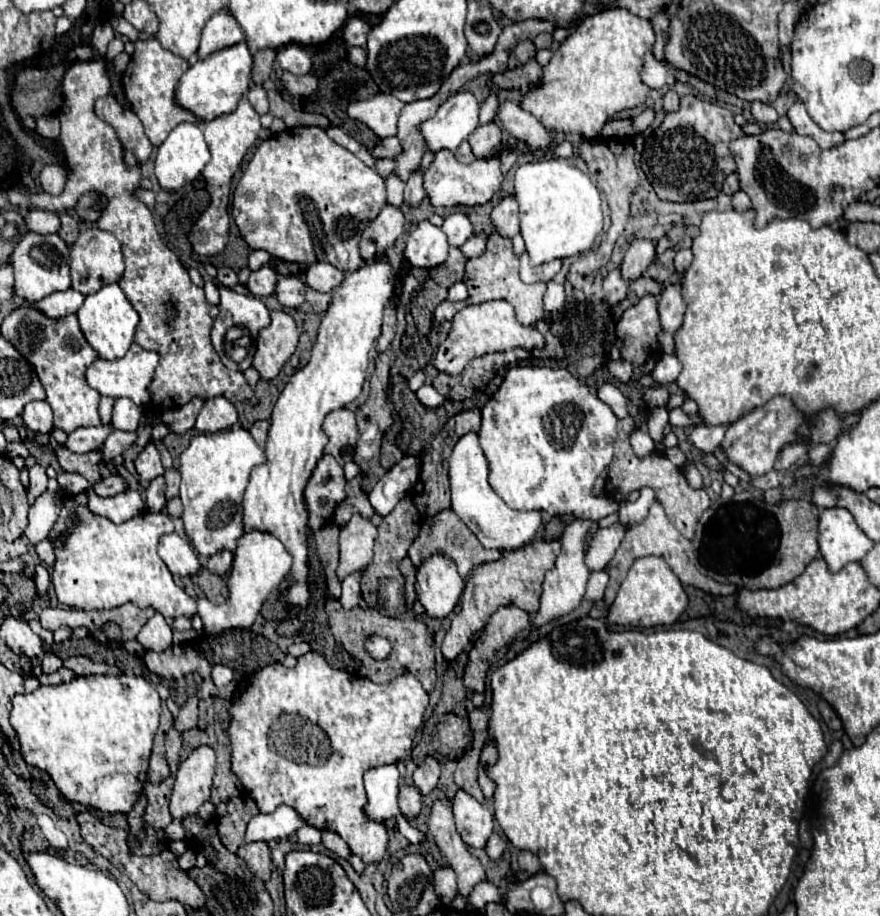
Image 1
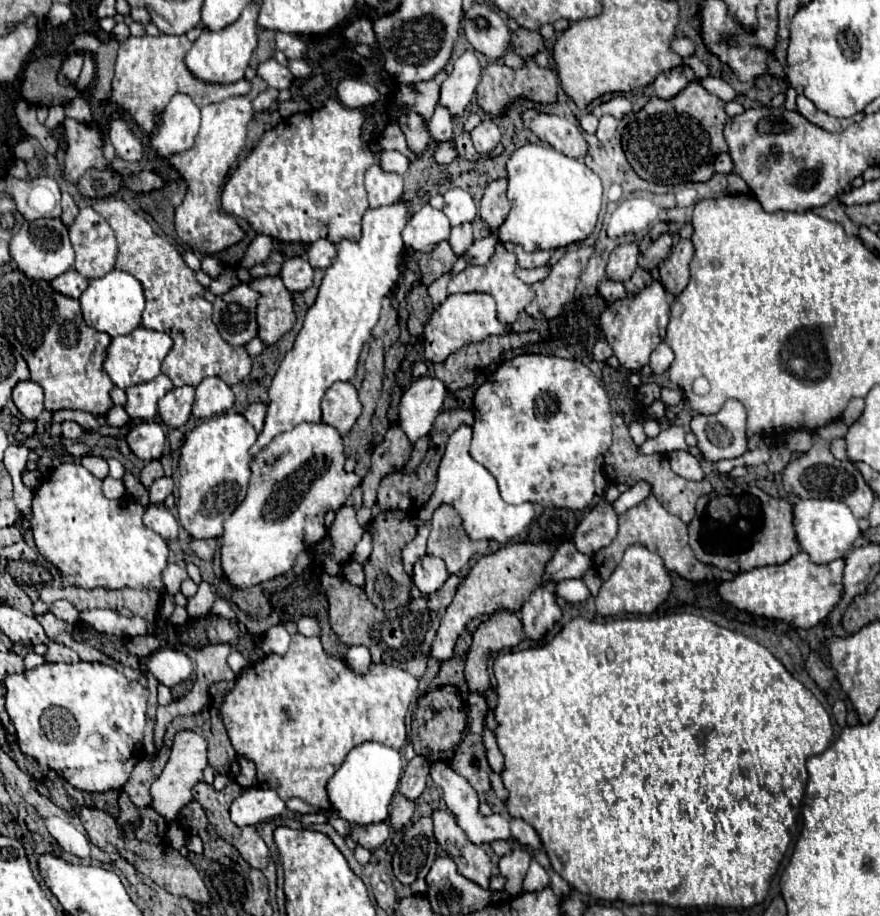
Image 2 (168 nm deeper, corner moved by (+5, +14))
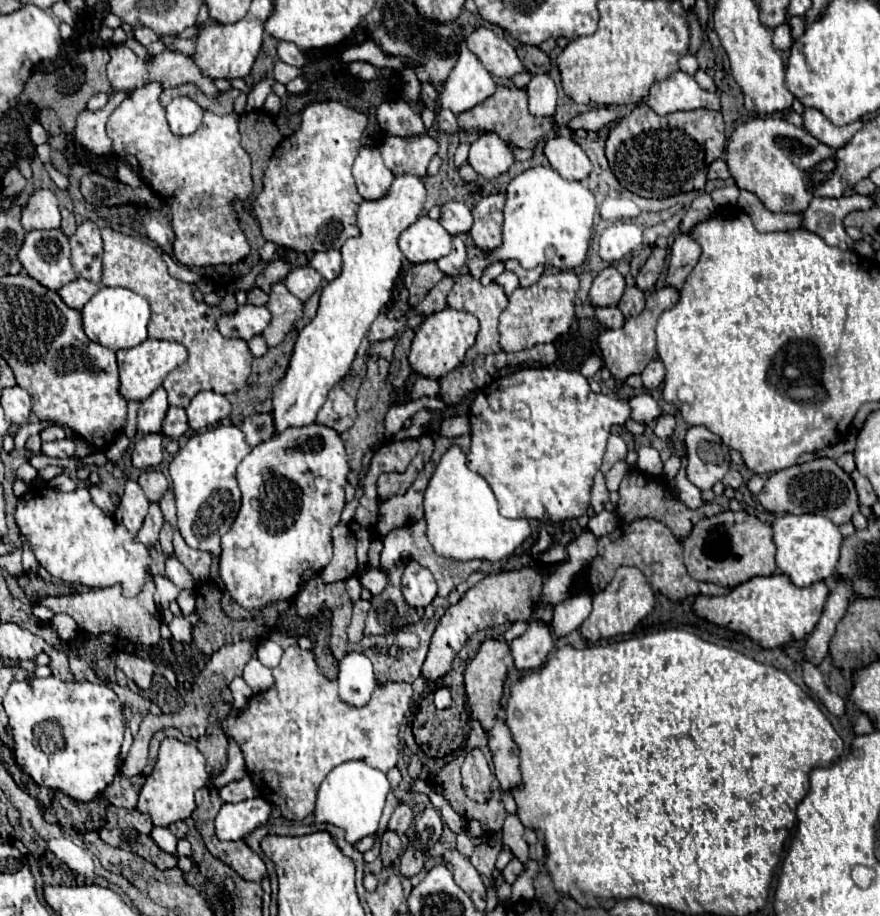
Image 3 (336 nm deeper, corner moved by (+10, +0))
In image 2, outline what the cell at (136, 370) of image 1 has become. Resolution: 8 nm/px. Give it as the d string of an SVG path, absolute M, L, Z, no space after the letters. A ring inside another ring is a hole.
M137 328L133 334L127 336L117 336L111 340L109 348L105 350L105 360L103 360L103 372L111 378L111 382L119 388L129 388L135 384L145 384L151 382L153 378L159 376L159 366L167 352L171 350L171 338L165 332L155 332L147 328Z

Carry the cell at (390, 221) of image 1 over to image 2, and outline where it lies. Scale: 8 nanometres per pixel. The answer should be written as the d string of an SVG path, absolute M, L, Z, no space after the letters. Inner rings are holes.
M375 154L375 164L365 174L365 188L369 192L371 208L397 204L403 196L403 178L399 174L383 172L379 168L379 154Z

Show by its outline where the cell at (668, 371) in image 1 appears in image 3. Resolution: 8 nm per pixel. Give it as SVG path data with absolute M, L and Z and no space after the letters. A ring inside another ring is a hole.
M652 360L644 370L642 370L642 382L644 382L644 388L652 390L652 388L658 388L662 382L664 382L664 376L666 376L666 368L660 360Z

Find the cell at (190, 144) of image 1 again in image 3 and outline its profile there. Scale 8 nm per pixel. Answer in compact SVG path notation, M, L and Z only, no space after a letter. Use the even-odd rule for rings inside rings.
M178 96L166 106L166 118L176 134L192 134L200 126L202 114L204 110L188 96Z

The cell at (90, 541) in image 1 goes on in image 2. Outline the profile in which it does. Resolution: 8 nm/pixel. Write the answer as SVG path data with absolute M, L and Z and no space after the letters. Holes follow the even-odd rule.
M65 462L49 478L43 480L33 496L33 524L31 532L41 556L53 564L63 576L71 576L79 588L133 588L165 592L161 574L167 566L167 542L143 524L145 506L135 500L107 500L101 492L101 480L95 478L77 462Z

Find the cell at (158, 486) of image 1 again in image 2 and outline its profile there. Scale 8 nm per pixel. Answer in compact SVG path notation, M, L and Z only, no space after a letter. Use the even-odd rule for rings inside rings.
M153 460L153 462L149 462L143 470L141 470L141 484L145 486L145 488L149 488L157 478L161 478L163 476L163 468L161 468L161 462L159 460Z

